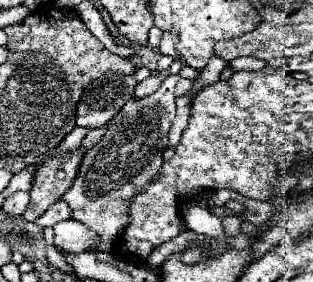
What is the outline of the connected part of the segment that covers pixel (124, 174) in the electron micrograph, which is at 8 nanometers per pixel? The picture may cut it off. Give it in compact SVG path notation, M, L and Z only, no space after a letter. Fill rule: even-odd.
M172 74L152 96L128 100L110 120L110 128L104 138L86 152L80 172L62 200L72 208L72 220L84 222L90 230L100 234L100 242L88 250L112 250L120 230L128 224L128 200L136 192L142 192L148 182L158 176L162 150L168 148L168 130L176 114L174 86L178 80L180 76Z

